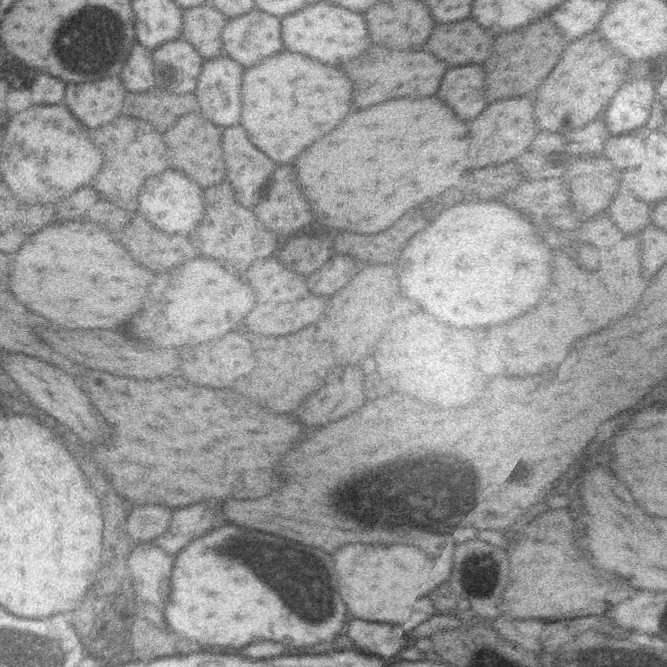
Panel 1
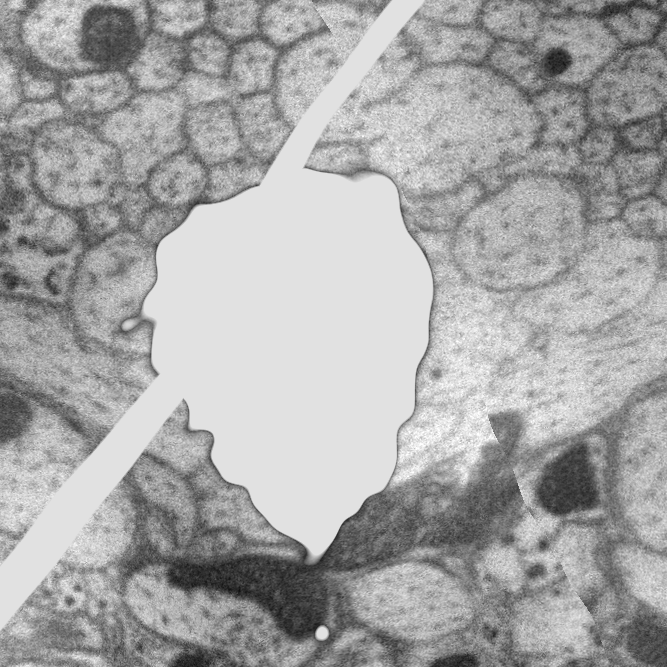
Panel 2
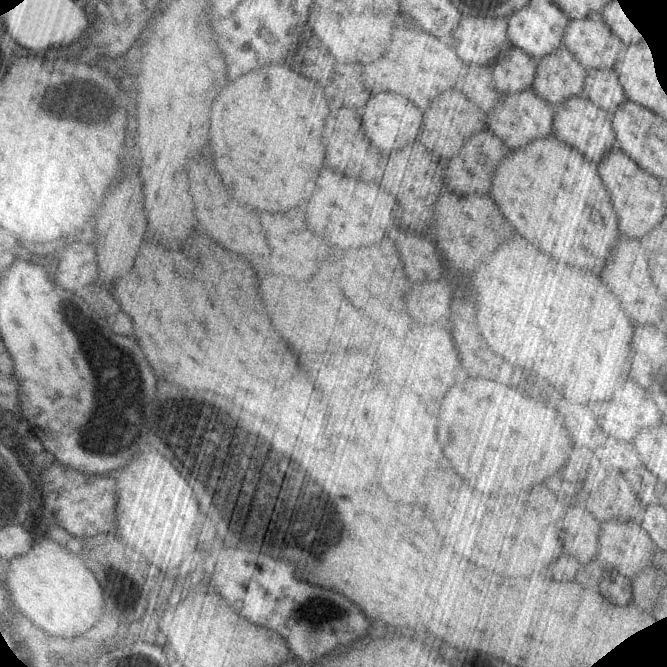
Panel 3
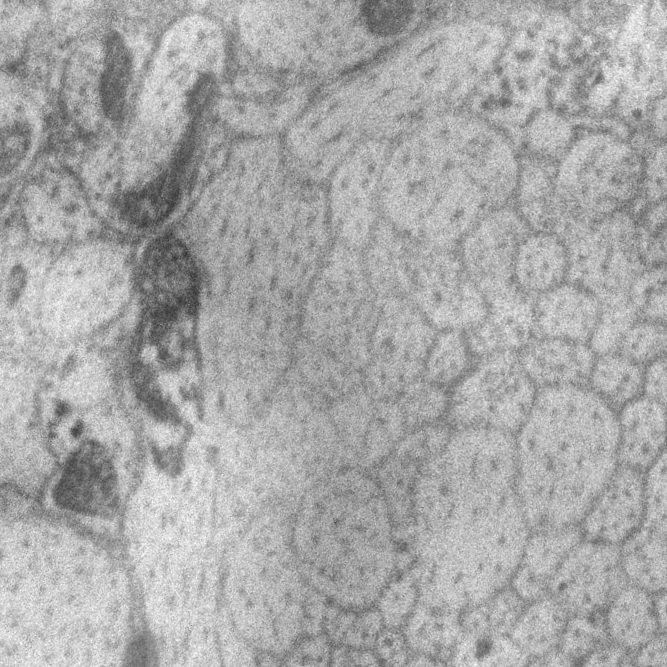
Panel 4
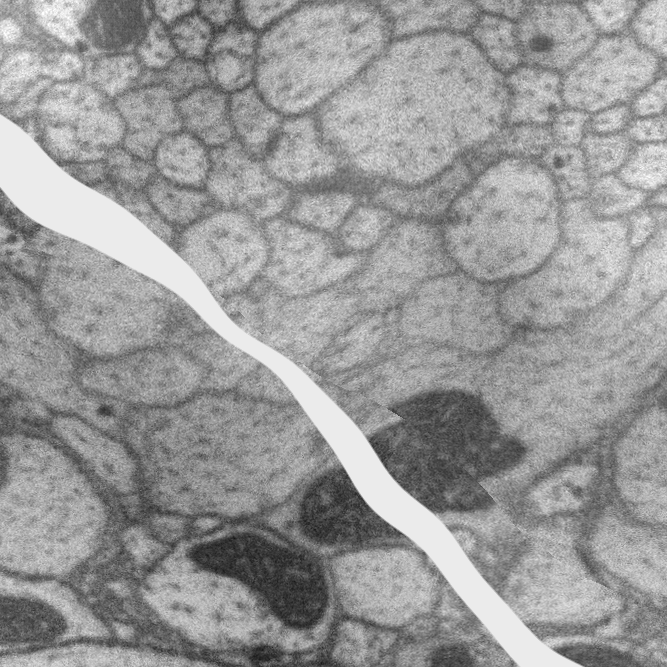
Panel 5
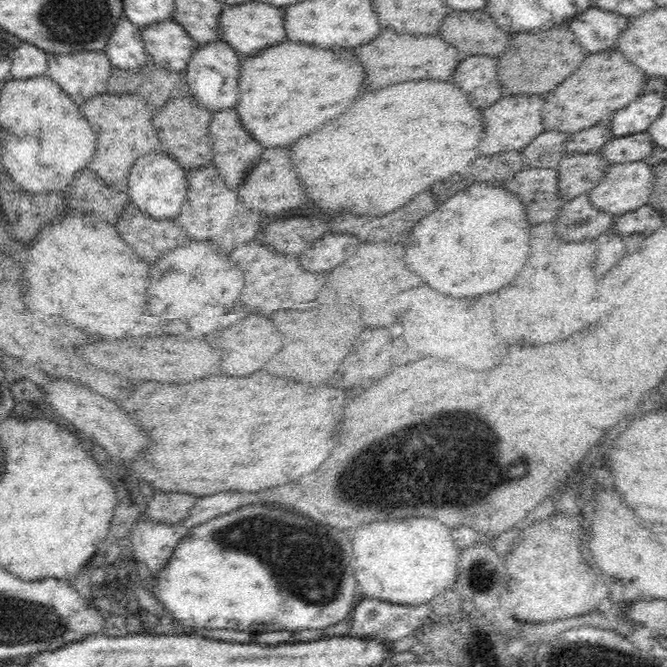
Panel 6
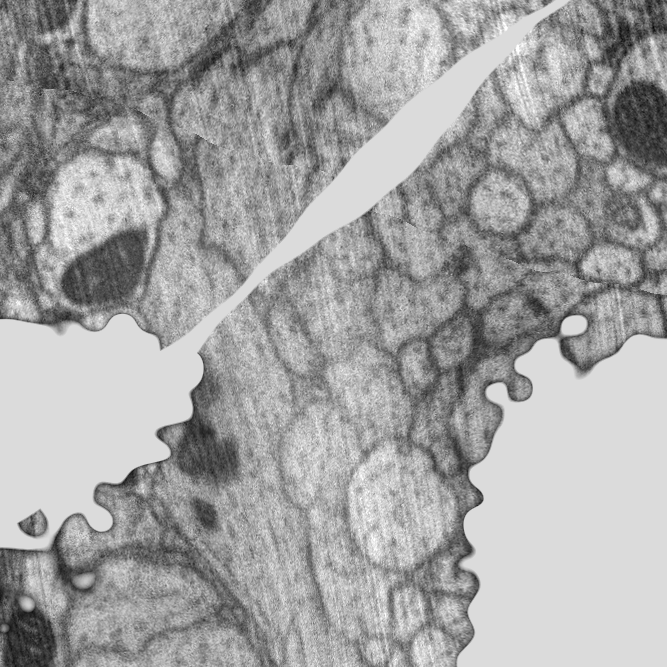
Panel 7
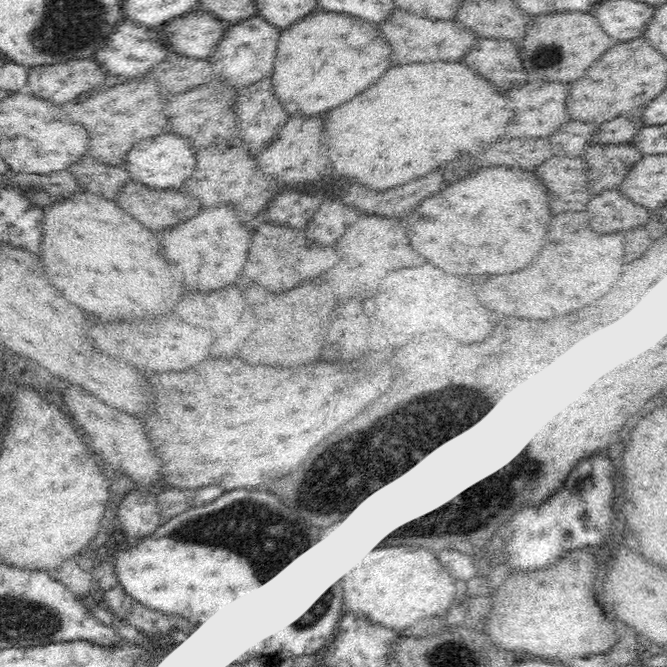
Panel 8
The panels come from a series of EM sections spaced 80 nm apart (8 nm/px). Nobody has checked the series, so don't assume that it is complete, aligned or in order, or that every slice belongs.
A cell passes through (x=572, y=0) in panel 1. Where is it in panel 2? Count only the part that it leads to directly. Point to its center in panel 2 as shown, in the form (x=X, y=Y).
(x=635, y=24)

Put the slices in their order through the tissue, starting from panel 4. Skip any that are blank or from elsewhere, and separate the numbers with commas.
4, 2, 3, 8, 5, 6, 1, 7

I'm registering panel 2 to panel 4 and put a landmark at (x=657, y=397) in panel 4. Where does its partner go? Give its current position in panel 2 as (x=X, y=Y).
(x=262, y=19)

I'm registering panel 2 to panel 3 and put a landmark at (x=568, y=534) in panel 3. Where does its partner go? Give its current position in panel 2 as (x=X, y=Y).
(x=640, y=226)

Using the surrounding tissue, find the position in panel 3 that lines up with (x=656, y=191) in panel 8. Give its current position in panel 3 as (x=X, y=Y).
(x=614, y=550)

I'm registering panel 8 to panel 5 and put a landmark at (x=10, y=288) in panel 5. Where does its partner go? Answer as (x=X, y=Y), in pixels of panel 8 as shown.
(x=1, y=246)

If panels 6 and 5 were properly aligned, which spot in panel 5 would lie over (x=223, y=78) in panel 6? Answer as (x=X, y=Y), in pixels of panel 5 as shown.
(x=235, y=59)

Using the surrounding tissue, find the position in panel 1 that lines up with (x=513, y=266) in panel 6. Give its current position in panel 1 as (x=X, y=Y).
(x=535, y=295)

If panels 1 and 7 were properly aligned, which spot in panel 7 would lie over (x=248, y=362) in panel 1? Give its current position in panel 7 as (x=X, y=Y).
(x=350, y=273)

